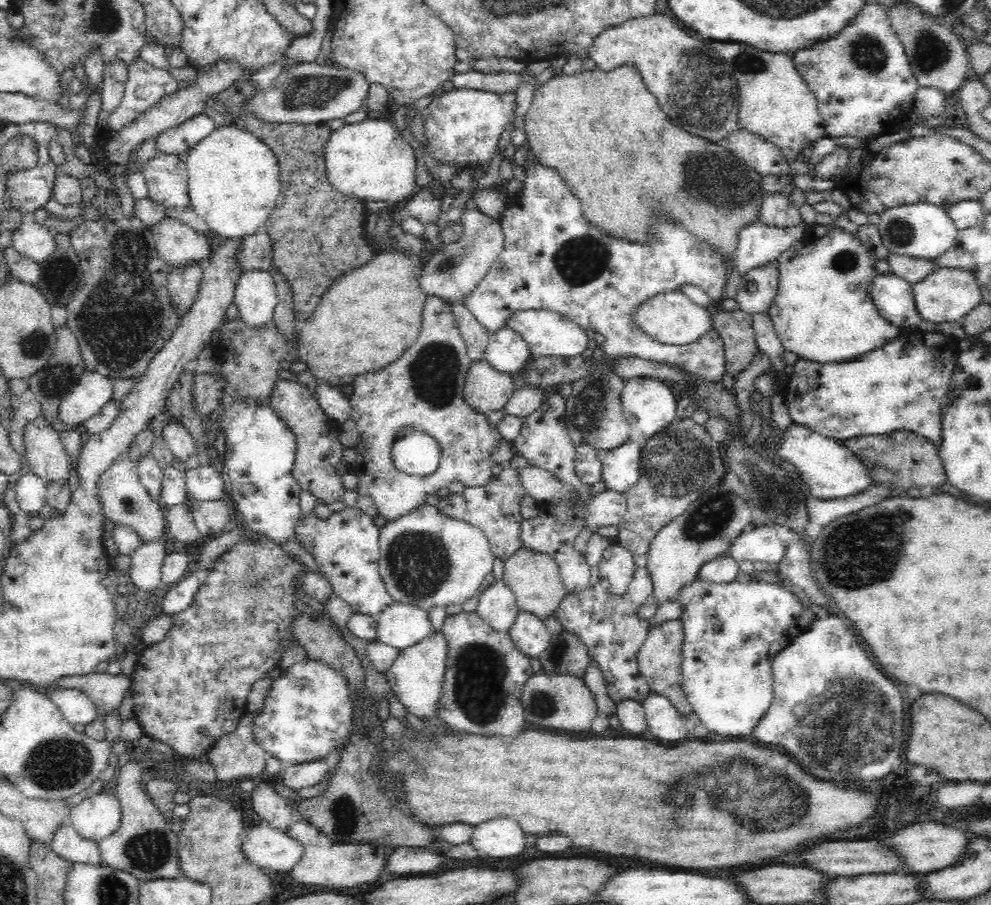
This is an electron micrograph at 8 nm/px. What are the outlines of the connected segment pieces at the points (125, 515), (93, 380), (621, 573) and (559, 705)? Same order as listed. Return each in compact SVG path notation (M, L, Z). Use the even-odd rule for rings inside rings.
M123 453L112 465L110 465L98 478L98 497L101 498L102 510L106 518L115 525L129 526L138 533L141 542L157 539L166 534L165 508L158 501L154 501L149 490L141 483L137 462Z
M84 371L78 384L60 402L58 420L66 423L66 428L84 424L111 399L112 392L112 380L100 373Z
M617 542L608 546L598 562L597 586L608 596L623 595L633 577L637 561L629 550Z
M540 670L524 684L520 700L527 727L532 729L548 728L554 732L586 734L592 727L592 721L598 715L594 695L586 687L582 676L550 675L544 670Z

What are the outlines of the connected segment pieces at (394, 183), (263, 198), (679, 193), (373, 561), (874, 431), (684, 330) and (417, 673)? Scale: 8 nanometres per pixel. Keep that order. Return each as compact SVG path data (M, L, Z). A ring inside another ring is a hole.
M387 118L346 124L331 132L325 146L325 166L333 188L365 203L382 201L392 206L412 198L417 190L416 163L414 150Z
M229 120L186 152L186 167L191 206L195 214L209 226L209 231L226 239L243 239L264 229L264 224L276 207L281 192L278 161L273 150L270 150L265 142L245 131L239 123Z
M624 63L619 67L614 67L614 70L611 71L603 71L597 66L592 72L580 72L580 74L575 73L573 75L562 73L562 76L553 77L536 89L536 94L533 94L532 102L523 118L521 125L525 129L528 149L534 154L536 162L559 172L560 177L570 188L571 194L579 199L580 210L583 215L598 230L604 231L608 235L621 236L621 238L643 243L644 236L648 232L648 218L646 218L646 214L650 214L650 210L666 210L668 212L667 215L680 222L682 226L685 226L690 234L700 240L705 240L705 243L712 243L716 248L721 248L722 254L729 256L732 266L734 254L736 254L739 246L740 230L752 221L756 221L757 217L760 216L760 206L762 206L762 200L764 200L766 195L764 190L761 189L762 176L758 172L751 170L744 161L736 158L722 142L715 143L714 141L691 135L674 126L674 123L668 120L668 116L658 108L656 98L646 88L642 75L635 64Z
M356 506L332 513L326 519L312 513L295 522L294 532L299 546L312 555L320 572L330 581L334 596L348 602L354 613L376 618L393 603L379 573L379 528L372 516Z
M906 330L882 348L862 354L856 360L820 364L799 359L783 387L783 400L787 404L789 417L794 424L804 424L810 430L837 441L907 430L922 435L938 447L942 442L941 400L951 388L960 352L958 342L954 336L941 332Z
M672 290L664 294L657 294L649 298L649 301L642 303L637 309L636 323L652 339L669 344L673 347L696 342L706 332L712 329L713 316L707 308L694 304L684 295L682 291Z
M434 631L424 640L398 651L392 668L385 673L390 689L402 703L402 709L409 711L418 719L423 720L424 717L438 718L436 703L439 701L443 675L446 672L447 650L446 639L440 632Z

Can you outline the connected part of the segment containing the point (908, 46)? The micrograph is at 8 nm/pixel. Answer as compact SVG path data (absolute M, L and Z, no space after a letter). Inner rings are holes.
M902 2L888 8L887 17L890 19L893 31L901 39L906 57L909 58L911 69L917 78L918 86L937 88L948 95L954 90L958 90L970 76L970 64L967 49L958 36L952 33L950 26L934 22L934 18L930 15Z

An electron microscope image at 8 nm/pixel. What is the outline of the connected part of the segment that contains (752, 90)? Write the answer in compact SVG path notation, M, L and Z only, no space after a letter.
M712 42L712 48L724 58L728 70L734 74L739 90L739 113L737 125L740 129L747 130L762 137L766 142L774 145L783 157L789 162L800 158L800 152L821 138L826 137L822 115L818 112L817 98L806 84L805 79L798 73L794 66L793 58L788 53L771 53L754 50L750 46L738 46L728 42Z

